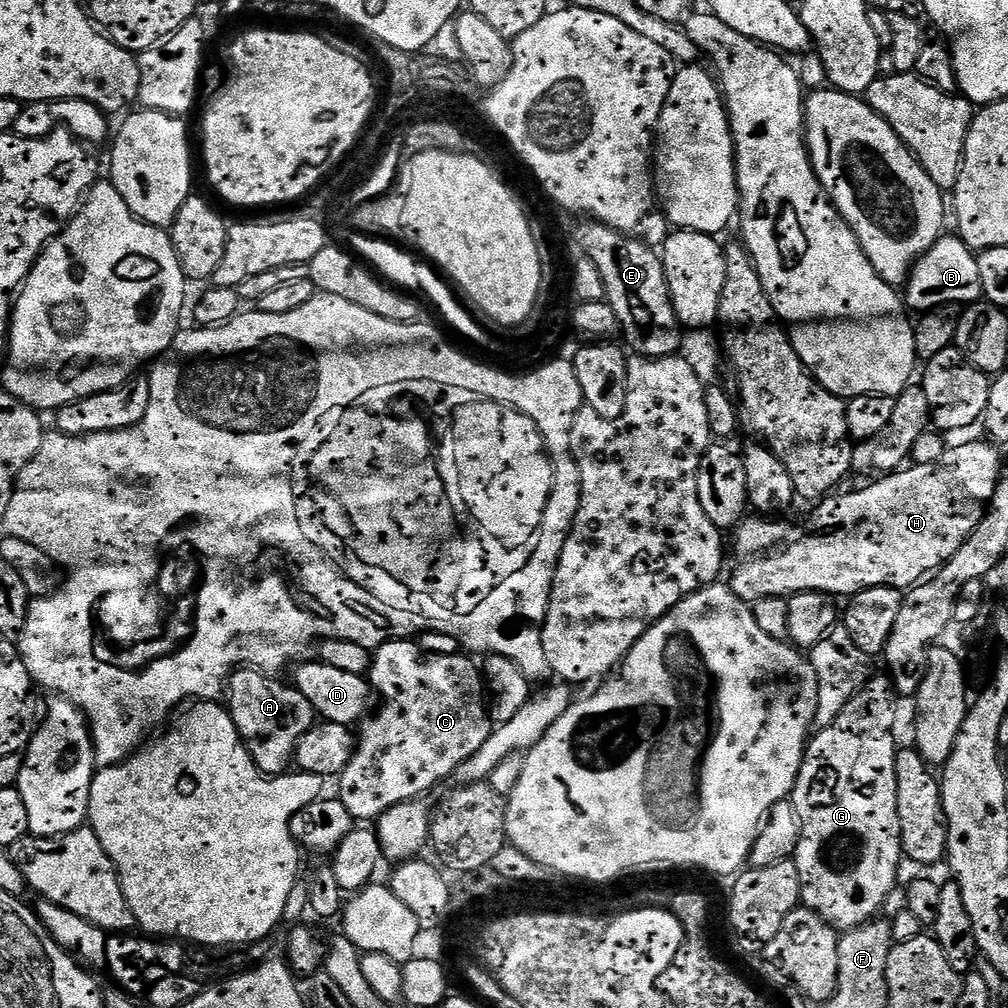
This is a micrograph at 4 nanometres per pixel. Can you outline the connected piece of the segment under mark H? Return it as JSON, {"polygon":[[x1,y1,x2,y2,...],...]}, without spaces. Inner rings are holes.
{"polygon":[[980,440,960,444,957,448,949,447,937,464,908,466,873,479,876,481,869,488,825,499,812,516,813,536,804,536,796,541,793,539,779,550,741,563,744,565,730,579,732,593,745,602,791,598,806,592,827,593,833,598,851,598,866,588,908,590,931,577,972,537,1002,475,1000,456,996,453,999,451,991,443]]}

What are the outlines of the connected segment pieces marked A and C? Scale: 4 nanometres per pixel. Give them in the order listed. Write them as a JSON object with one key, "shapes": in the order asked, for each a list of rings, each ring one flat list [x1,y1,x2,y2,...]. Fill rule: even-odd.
{"shapes":[[[241,666,229,675,222,693,228,713,232,715,234,726,243,738,245,746,248,747,248,753,252,756,256,767,264,775,271,777,285,775,293,767,296,743,302,738,302,734,306,734,318,722,316,710,305,694,300,693,291,683,283,684,272,676,275,675,259,668]],[[412,638,388,640,385,644,381,645,380,648,371,653,370,683,373,688,375,688,377,697,379,697,382,703,375,709,371,719,364,725,369,724,366,725,361,732,358,732,356,752,352,756,352,761,346,766,346,770,341,772,338,777,338,783,340,783,338,799,346,806,346,810,352,815,353,821,379,821,380,816,386,814,386,810,390,810,399,804,405,804,408,800,415,800,423,797,423,792,428,792,431,788,438,787,443,780,449,779,451,781,453,777,455,777,458,768,470,758,474,758,474,754,478,754,478,750,482,750,486,738,490,738,494,725,489,705,486,703,486,685,481,669,478,667,478,664,475,664,472,660,467,660,467,658,472,659,464,654,436,656,433,652,425,652,424,649,420,647,419,643]]]}

